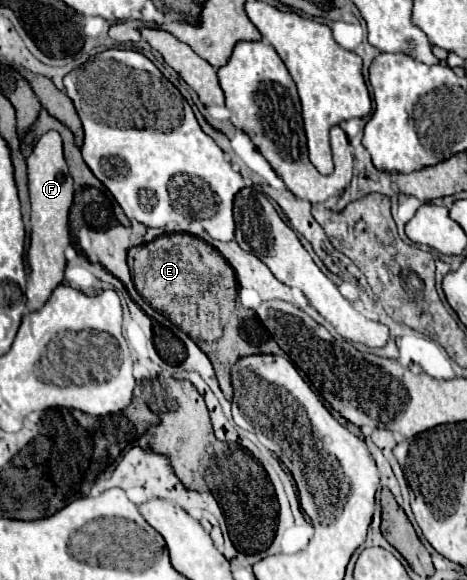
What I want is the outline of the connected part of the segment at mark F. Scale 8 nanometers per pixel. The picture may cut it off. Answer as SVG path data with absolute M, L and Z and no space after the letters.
M49 131L37 141L27 159L27 171L31 193L31 273L27 277L27 307L35 311L63 281L65 247L69 245L67 215L73 203L73 177L67 171L61 137L57 131Z

